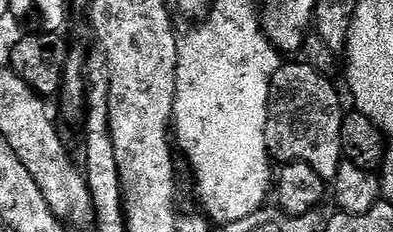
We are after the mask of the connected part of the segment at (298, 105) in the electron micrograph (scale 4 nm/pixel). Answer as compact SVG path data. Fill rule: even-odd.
M303 62L280 65L271 78L267 101L267 149L271 151L272 159L280 163L304 162L325 180L334 179L340 162L344 161L341 148L344 117L345 109L329 79L322 78Z

